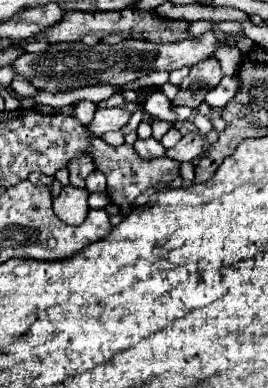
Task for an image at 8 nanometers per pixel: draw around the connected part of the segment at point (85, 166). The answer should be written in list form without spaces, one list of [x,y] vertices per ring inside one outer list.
[[[81,154],[73,158],[71,164],[67,164],[67,170],[69,170],[69,182],[75,184],[77,188],[85,188],[85,178],[89,172],[95,170],[95,162],[89,154]]]

